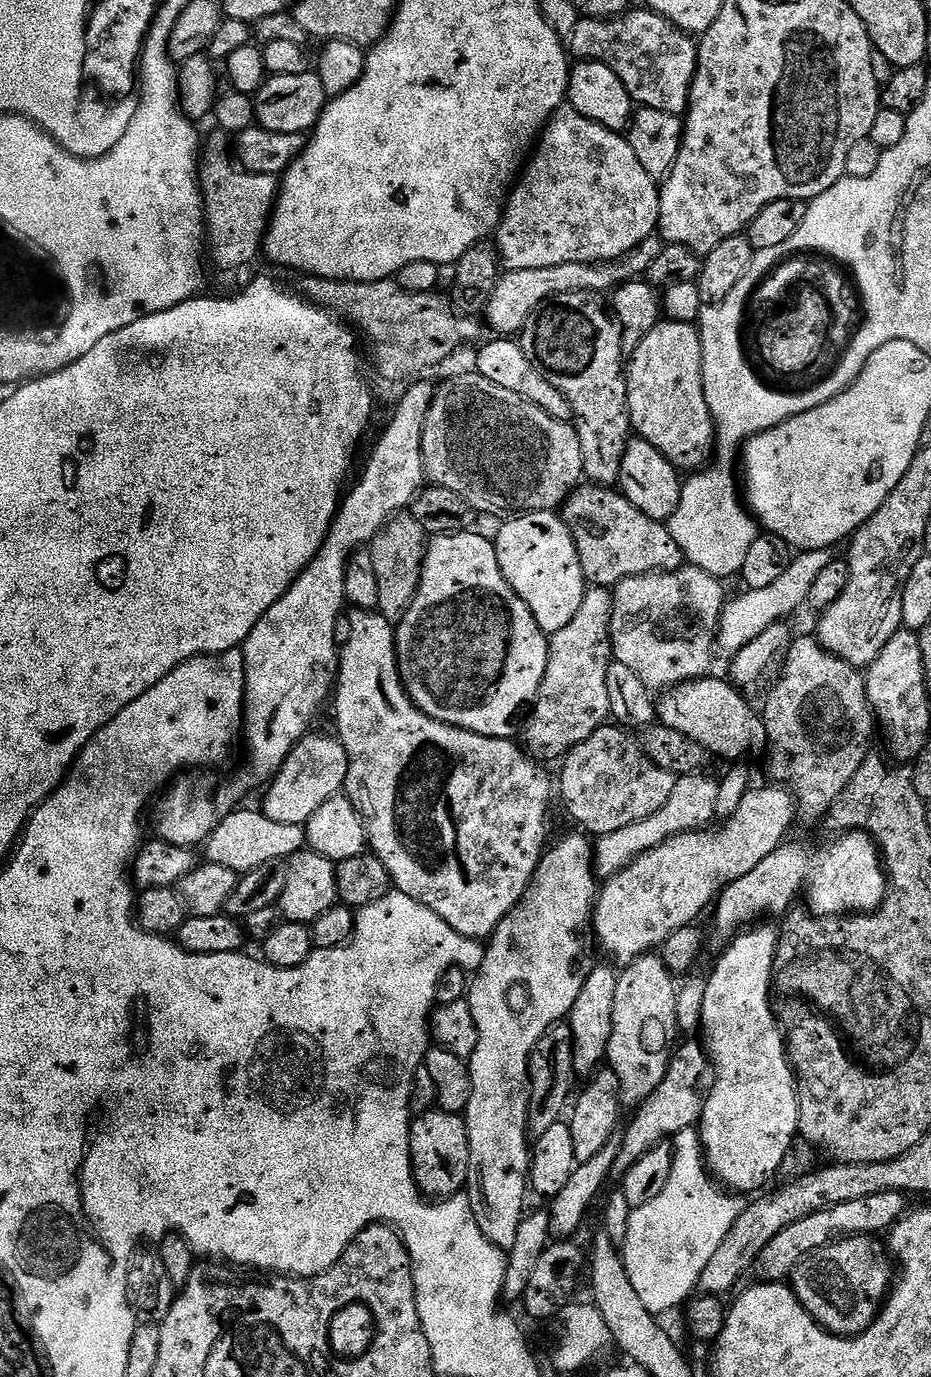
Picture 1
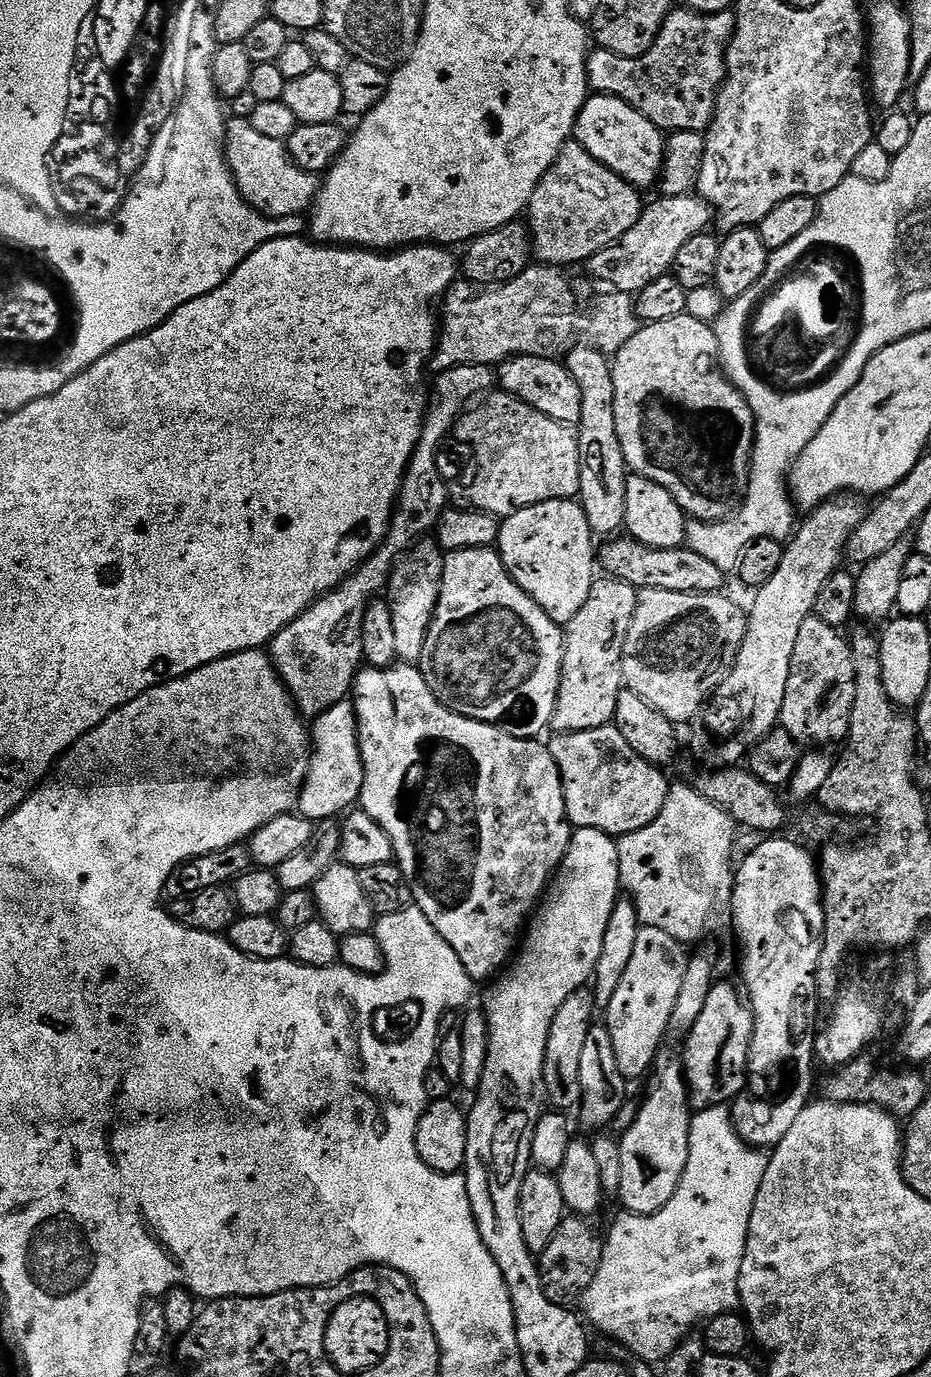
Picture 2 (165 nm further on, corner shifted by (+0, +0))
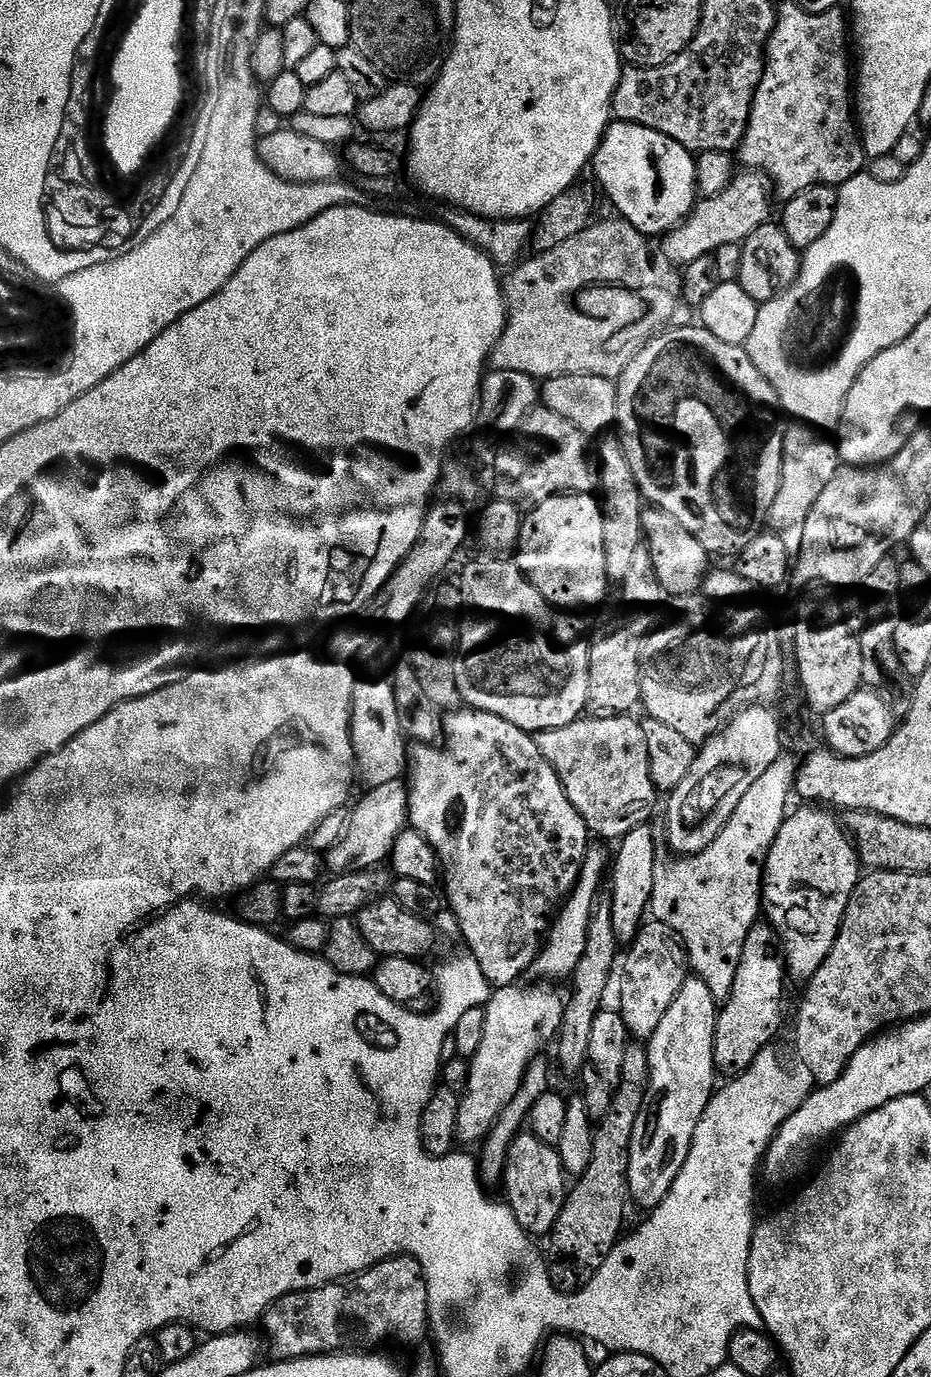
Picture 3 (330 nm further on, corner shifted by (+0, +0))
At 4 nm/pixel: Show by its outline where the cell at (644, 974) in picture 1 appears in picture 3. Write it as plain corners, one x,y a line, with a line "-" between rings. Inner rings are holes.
649,919
640,925
640,932
633,939
627,949
628,957
623,957
624,973
619,973
621,1013
628,1027
629,1037
637,1041
646,1042
658,1030
666,1010
670,1010
670,1002
678,998
682,986
690,979
690,965
688,954
680,943
673,928
662,922

